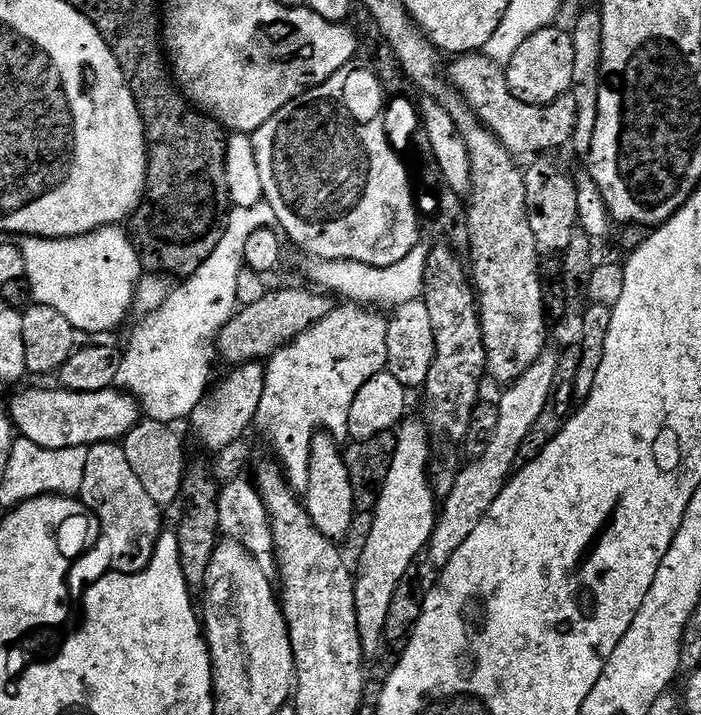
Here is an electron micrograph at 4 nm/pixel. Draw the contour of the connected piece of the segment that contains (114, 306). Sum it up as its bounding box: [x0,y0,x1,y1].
[18,225,144,334]

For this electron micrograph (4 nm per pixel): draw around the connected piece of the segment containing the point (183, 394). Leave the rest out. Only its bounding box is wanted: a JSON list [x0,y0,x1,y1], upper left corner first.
[114,207,257,424]

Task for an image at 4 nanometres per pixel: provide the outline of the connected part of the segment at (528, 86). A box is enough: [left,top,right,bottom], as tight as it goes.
[504,26,574,104]

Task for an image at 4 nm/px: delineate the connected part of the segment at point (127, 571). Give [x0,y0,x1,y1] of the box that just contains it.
[68,443,162,590]

